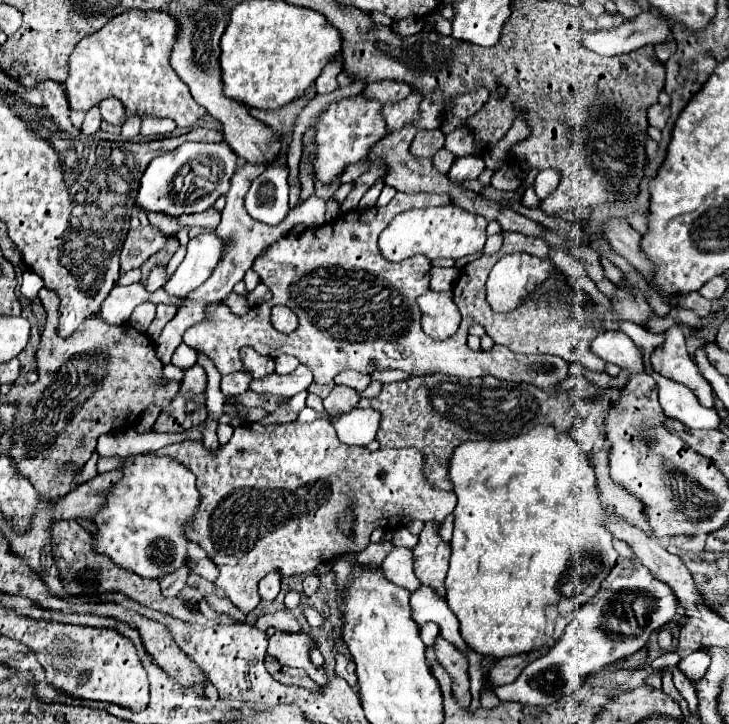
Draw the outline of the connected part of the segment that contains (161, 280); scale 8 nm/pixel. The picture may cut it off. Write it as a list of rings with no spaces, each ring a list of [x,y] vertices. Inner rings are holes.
[[[155,264],[155,266],[151,268],[151,272],[149,272],[149,276],[147,276],[147,284],[145,284],[145,288],[147,288],[149,292],[159,290],[159,288],[165,284],[165,276],[167,276],[167,266],[163,266],[163,264]]]

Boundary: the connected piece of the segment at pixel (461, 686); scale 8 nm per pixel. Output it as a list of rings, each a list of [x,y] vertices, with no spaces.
[[[441,634],[435,638],[435,656],[437,660],[449,670],[453,678],[453,694],[459,698],[461,706],[469,706],[471,694],[469,694],[469,660],[461,650],[457,650],[451,642],[447,642]]]

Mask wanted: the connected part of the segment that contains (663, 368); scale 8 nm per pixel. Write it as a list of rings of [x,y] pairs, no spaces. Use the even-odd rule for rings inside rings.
[[[673,326],[665,332],[665,338],[667,342],[663,342],[663,346],[651,352],[653,368],[675,382],[691,386],[691,390],[697,390],[699,398],[711,398],[711,388],[705,386],[705,380],[701,380],[701,374],[697,372],[695,364],[687,354],[683,332],[677,326]]]

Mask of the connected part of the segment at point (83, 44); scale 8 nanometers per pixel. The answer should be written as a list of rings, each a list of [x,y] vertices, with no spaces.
[[[125,10],[117,16],[113,16],[101,30],[95,34],[89,34],[79,40],[75,46],[71,58],[69,58],[69,78],[65,80],[67,98],[71,102],[73,110],[89,110],[97,102],[105,98],[119,98],[125,104],[127,116],[133,112],[139,112],[141,116],[169,116],[177,122],[179,128],[189,128],[197,118],[201,118],[207,110],[199,106],[187,84],[177,76],[177,72],[169,64],[169,56],[173,52],[173,44],[179,36],[179,22],[161,10]]]

